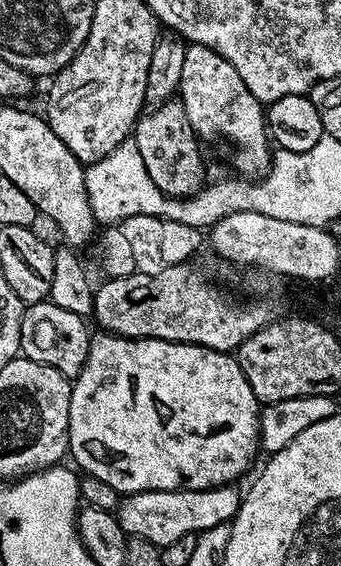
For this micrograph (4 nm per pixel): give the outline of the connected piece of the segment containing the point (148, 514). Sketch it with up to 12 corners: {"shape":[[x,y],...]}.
{"shape":[[235,486],[132,492],[128,536],[160,546],[235,519]]}

